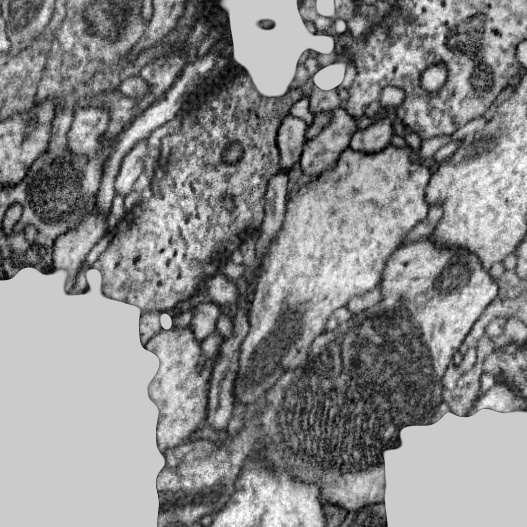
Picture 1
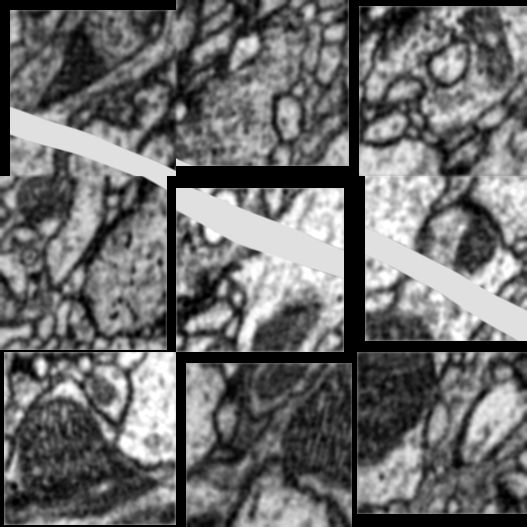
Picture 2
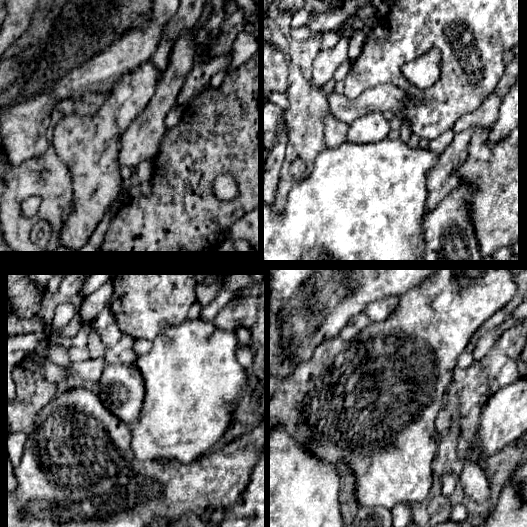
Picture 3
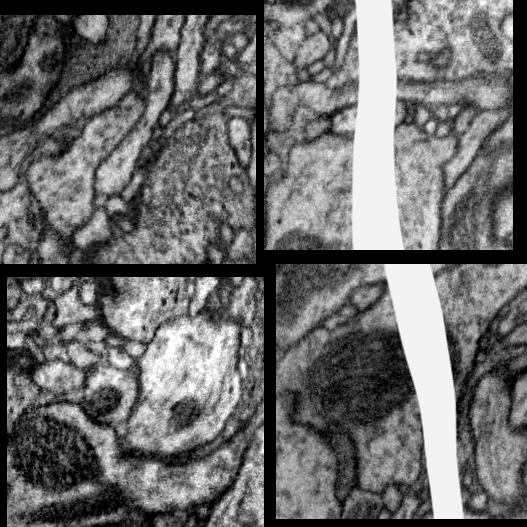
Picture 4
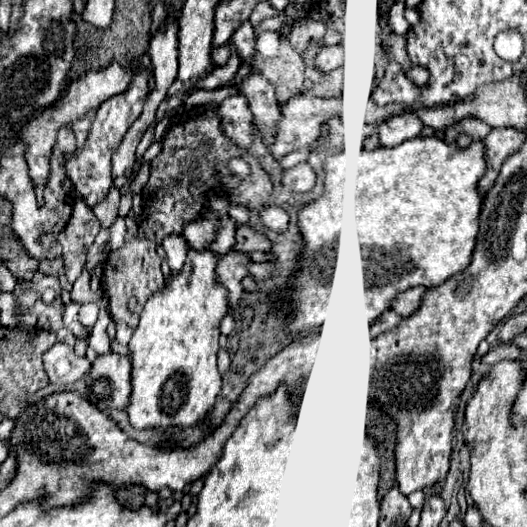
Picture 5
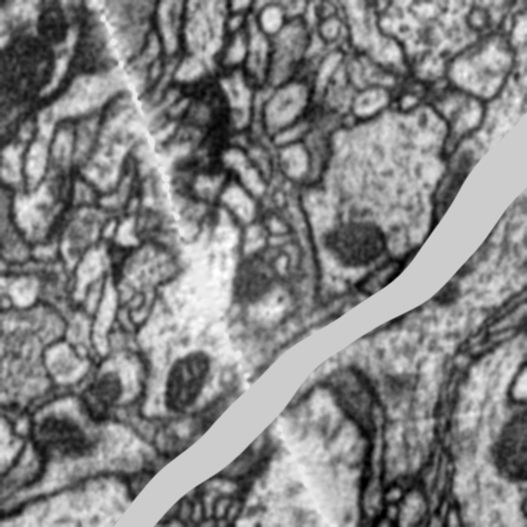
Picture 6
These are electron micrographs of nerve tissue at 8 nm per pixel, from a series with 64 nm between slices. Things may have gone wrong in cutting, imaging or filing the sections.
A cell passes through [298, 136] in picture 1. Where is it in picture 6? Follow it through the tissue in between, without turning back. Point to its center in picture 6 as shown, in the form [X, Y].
[240, 96]

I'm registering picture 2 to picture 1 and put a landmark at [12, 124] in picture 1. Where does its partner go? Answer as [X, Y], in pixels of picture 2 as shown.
[16, 144]

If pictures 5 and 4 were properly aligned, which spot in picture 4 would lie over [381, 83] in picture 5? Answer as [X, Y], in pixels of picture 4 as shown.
[340, 70]

